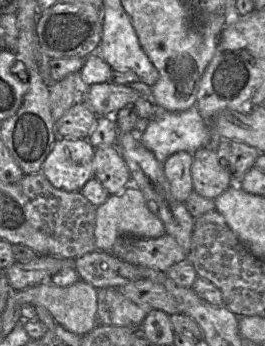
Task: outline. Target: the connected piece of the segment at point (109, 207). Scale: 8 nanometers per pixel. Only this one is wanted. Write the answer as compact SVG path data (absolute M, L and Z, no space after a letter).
M128 186L121 193L109 195L107 200L97 207L95 239L97 250L111 252L120 236L130 235L138 238L158 238L166 234L161 219L147 206L143 193L136 186Z

